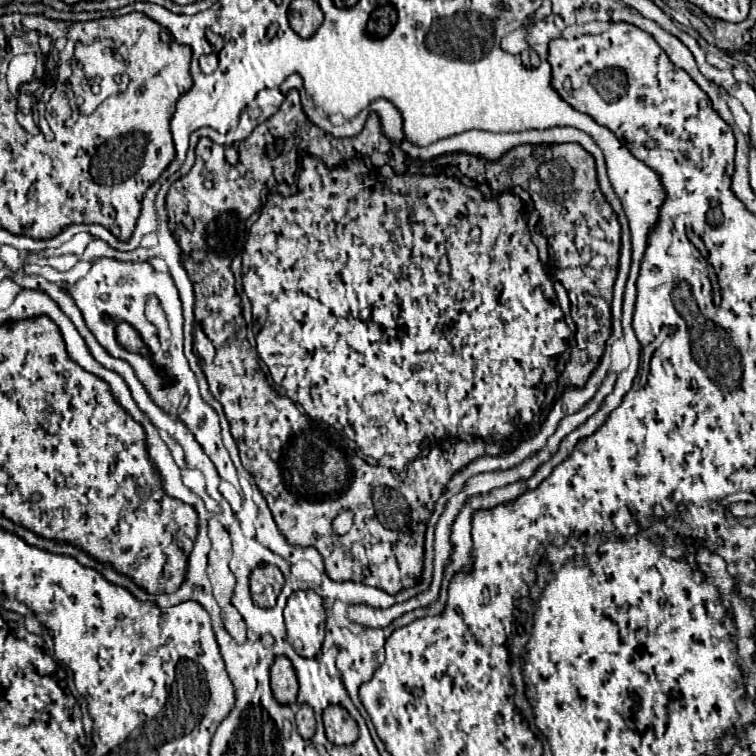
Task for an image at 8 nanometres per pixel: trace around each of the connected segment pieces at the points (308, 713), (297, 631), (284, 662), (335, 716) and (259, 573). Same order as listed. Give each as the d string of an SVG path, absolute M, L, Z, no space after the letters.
M302 704L296 712L296 726L298 726L298 734L304 738L304 740L310 740L314 736L314 712L312 708L308 708L306 704Z
M312 590L294 592L287 600L283 616L292 648L302 658L318 656L326 626L322 598Z
M278 656L270 668L270 686L278 704L294 704L298 694L296 672L286 656Z
M328 706L324 710L326 738L336 746L348 746L358 740L358 726L346 708Z
M264 564L254 568L254 572L250 574L252 600L260 608L272 608L276 604L282 586L284 586L284 576L276 566Z

